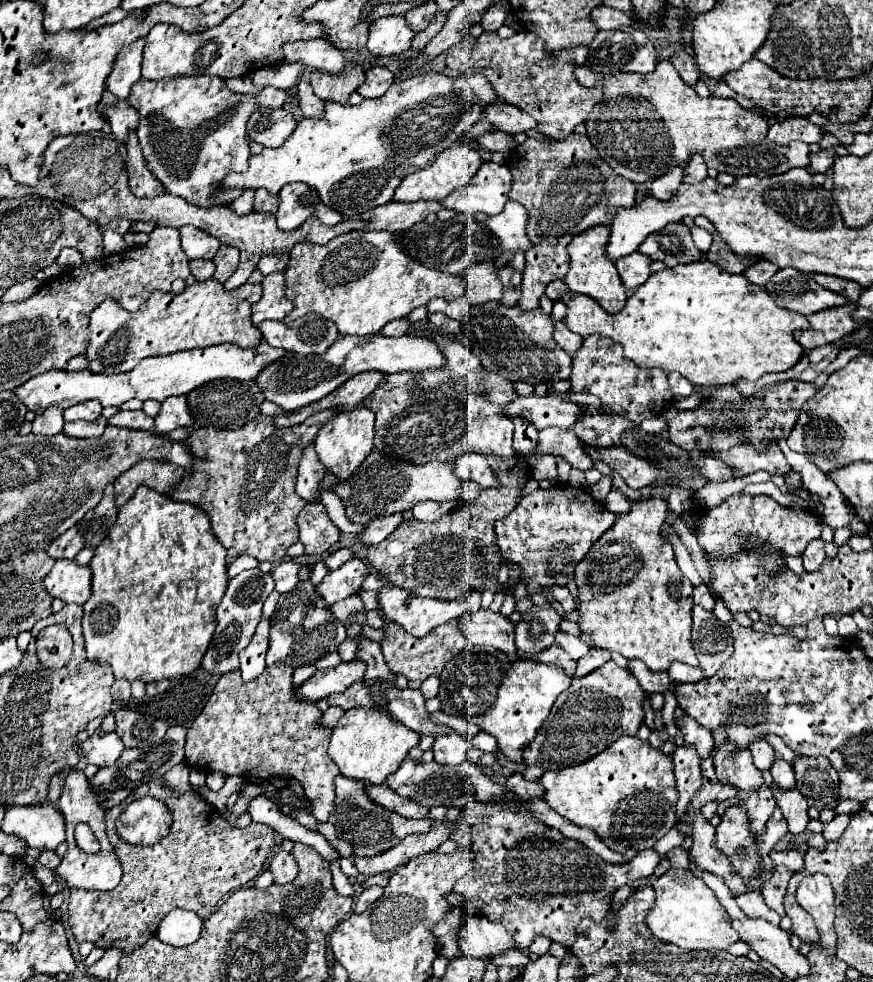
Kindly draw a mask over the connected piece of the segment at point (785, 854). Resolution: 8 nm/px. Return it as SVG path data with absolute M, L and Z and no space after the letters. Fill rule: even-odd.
M793 849L773 851L773 853L769 853L769 857L773 859L775 865L785 865L791 871L801 871L803 869L803 857L801 857L799 851L793 851Z

